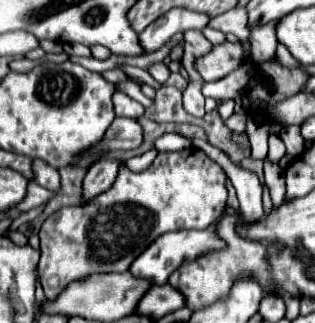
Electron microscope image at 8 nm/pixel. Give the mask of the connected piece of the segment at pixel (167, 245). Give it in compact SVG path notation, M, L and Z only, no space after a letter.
M214 225L204 231L178 231L158 237L130 267L136 277L152 277L154 283L166 283L170 273L186 259L194 259L222 243L214 233Z

